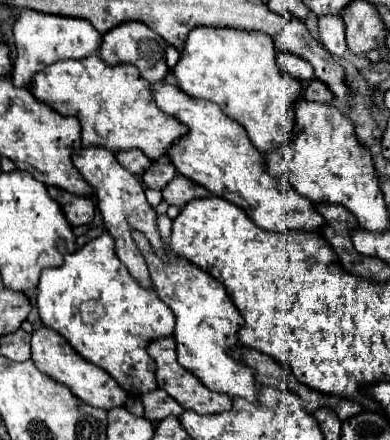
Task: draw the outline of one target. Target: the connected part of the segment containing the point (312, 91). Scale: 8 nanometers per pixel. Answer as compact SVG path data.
M312 80L306 90L304 90L304 98L306 100L314 100L314 102L322 102L322 104L330 104L334 100L334 96L330 94L330 90L326 88L326 84L322 84L320 80Z

